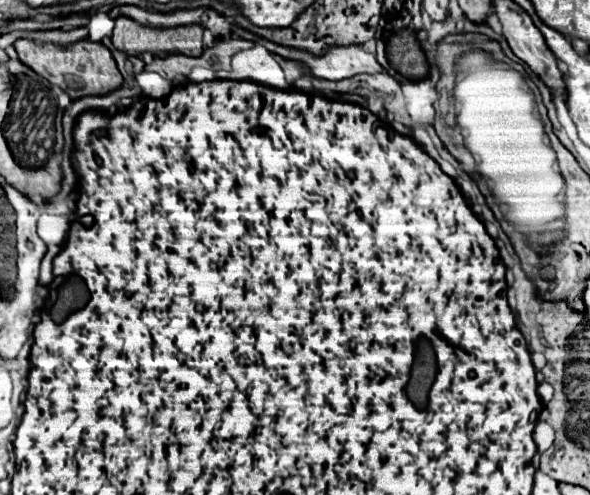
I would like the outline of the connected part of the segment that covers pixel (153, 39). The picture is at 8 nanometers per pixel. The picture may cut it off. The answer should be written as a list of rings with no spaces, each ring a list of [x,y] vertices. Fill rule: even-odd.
[[[128,17],[116,19],[112,43],[118,51],[136,57],[140,57],[144,51],[148,51],[154,57],[166,57],[174,53],[200,57],[204,51],[200,25],[176,29],[150,29],[138,25]]]

